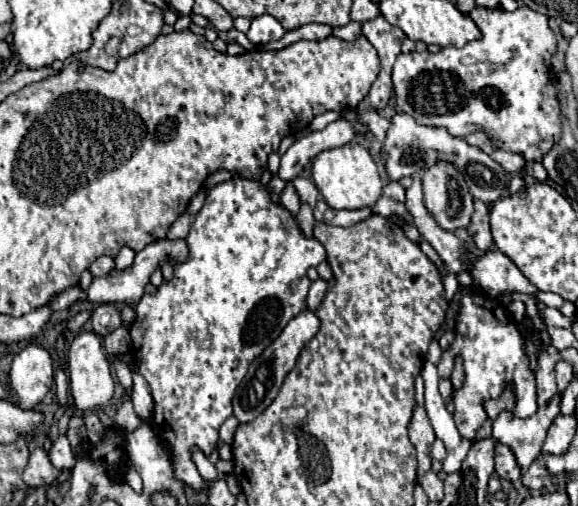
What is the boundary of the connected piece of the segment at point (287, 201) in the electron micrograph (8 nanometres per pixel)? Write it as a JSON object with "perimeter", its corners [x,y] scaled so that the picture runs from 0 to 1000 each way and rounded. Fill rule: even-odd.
{"perimeter":[[[497,362],[497,366],[493,366],[493,374],[486,377],[483,393],[486,393],[490,409],[497,409],[497,413],[500,413],[507,425],[514,425],[514,421],[517,421],[521,397],[517,397],[517,385],[514,385],[514,377],[510,377],[510,370],[507,370],[503,362]]]}

